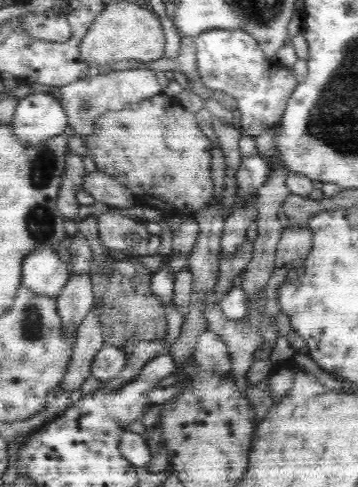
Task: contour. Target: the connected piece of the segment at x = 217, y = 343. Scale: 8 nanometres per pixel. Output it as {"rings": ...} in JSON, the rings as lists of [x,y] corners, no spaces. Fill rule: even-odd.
{"rings":[[[204,331],[196,341],[193,350],[194,362],[206,370],[230,370],[231,360],[226,343],[212,331]]]}

